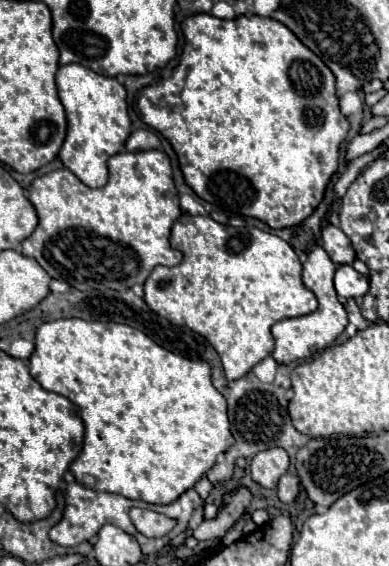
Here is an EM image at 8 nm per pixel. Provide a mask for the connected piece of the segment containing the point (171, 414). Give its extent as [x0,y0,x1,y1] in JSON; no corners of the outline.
[29,318,235,504]

